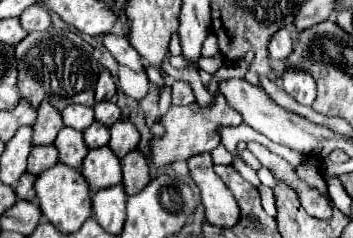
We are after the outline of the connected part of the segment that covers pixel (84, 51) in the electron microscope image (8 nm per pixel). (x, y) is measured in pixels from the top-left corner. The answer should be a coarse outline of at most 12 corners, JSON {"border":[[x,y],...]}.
{"border":[[76,30],[16,44],[18,88],[34,108],[94,104],[98,60]]}

